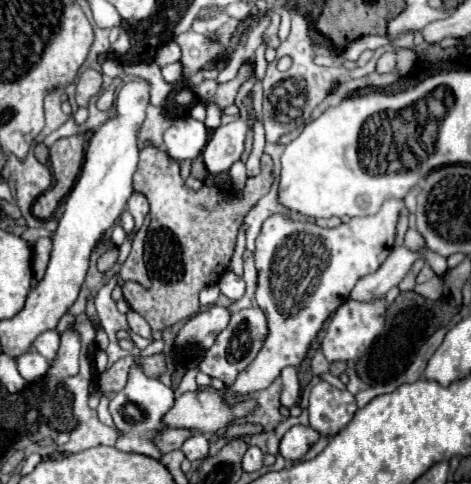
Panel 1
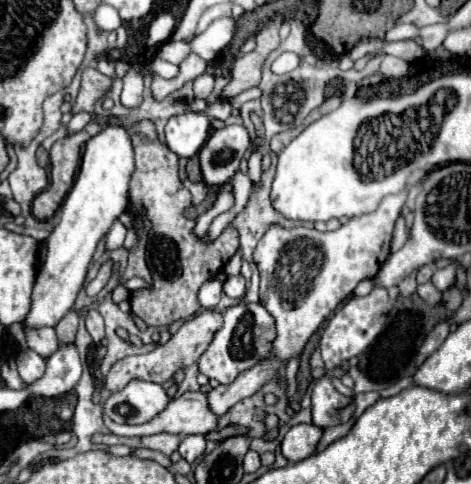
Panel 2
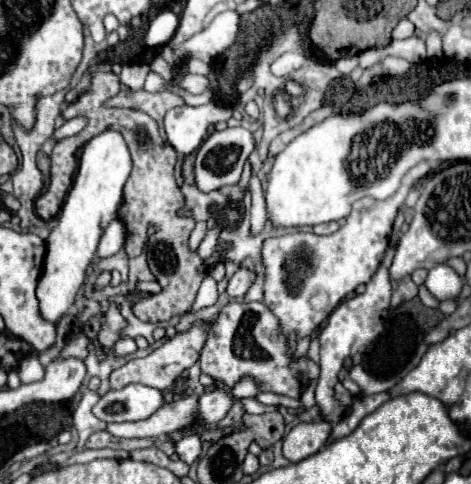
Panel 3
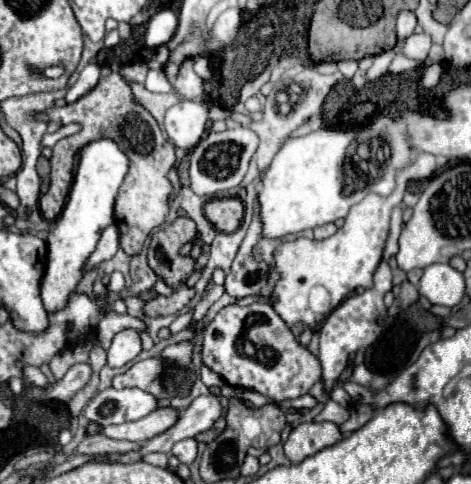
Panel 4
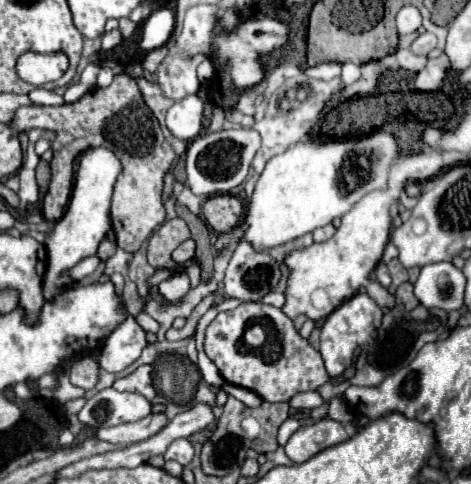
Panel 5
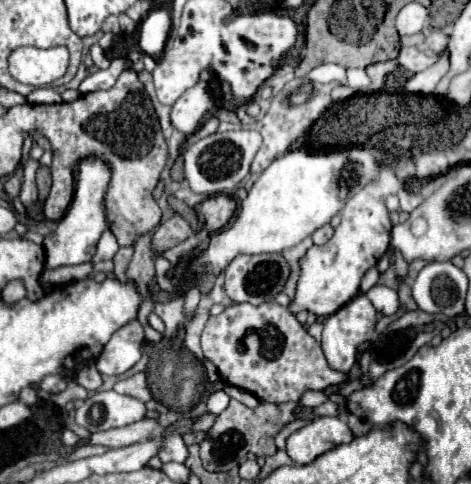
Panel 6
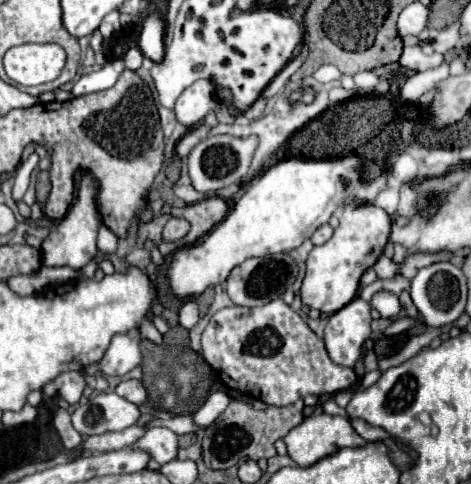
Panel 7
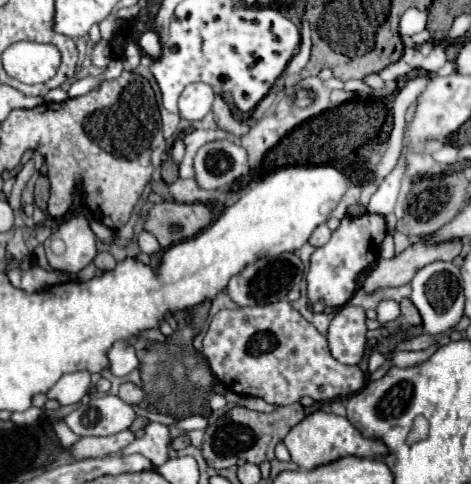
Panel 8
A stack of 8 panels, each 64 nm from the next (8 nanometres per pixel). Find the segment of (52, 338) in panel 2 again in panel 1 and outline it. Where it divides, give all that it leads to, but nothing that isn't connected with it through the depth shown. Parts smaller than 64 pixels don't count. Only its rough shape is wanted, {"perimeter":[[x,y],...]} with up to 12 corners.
{"perimeter":[[56,330],[42,332],[34,350],[48,362],[58,354],[60,336]]}

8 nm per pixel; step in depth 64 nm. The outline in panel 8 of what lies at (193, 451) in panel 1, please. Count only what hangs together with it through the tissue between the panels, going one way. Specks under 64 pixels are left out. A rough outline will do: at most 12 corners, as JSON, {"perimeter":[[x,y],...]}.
{"perimeter":[[150,422],[124,454],[144,454],[154,466],[168,460],[170,430]]}

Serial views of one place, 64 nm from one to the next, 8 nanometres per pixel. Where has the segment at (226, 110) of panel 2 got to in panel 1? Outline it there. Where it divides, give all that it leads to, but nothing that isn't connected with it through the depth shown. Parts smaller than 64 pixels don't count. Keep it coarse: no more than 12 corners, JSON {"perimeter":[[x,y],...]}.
{"perimeter":[[184,116],[164,134],[170,158],[194,160],[208,142],[202,122]]}

